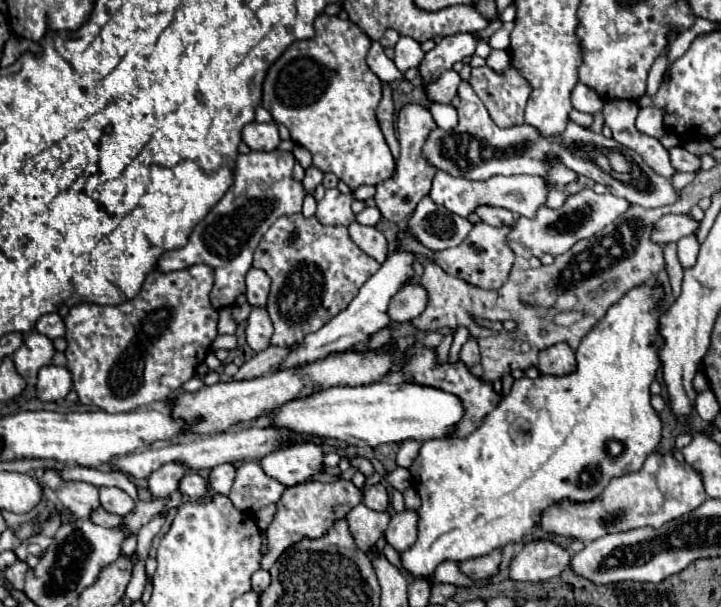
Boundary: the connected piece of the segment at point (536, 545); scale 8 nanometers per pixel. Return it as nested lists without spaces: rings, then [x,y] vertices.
[[[532,541],[510,563],[510,579],[544,581],[560,575],[570,563],[570,555],[554,541]]]

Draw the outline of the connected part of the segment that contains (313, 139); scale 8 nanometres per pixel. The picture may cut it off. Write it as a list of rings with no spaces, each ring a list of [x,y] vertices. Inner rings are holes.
[[[320,15],[314,21],[316,35],[306,41],[294,41],[268,69],[262,85],[262,107],[270,109],[276,123],[286,125],[296,145],[306,147],[314,157],[314,167],[322,173],[334,173],[350,189],[360,185],[378,185],[392,177],[394,159],[376,119],[376,107],[382,97],[382,81],[370,71],[366,53],[370,37],[350,19]]]

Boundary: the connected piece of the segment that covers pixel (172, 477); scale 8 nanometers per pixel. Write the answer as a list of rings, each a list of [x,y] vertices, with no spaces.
[[[162,465],[162,469],[156,469],[148,477],[148,491],[152,493],[152,497],[160,499],[174,493],[178,489],[178,481],[184,475],[184,471],[186,469],[182,469],[182,465]]]

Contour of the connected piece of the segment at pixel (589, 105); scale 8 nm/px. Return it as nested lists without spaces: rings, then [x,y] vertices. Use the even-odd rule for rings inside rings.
[[[576,83],[576,87],[572,89],[572,105],[574,109],[584,113],[598,113],[602,109],[602,99],[594,93],[594,89]]]

